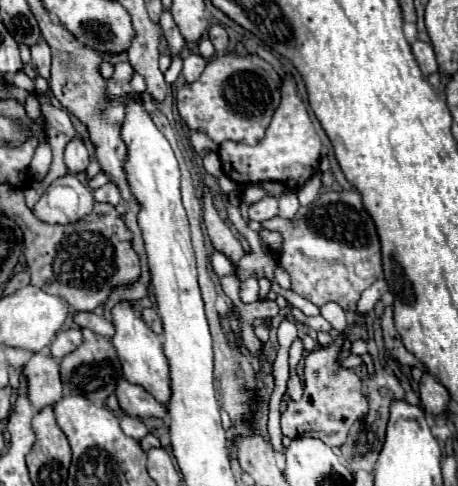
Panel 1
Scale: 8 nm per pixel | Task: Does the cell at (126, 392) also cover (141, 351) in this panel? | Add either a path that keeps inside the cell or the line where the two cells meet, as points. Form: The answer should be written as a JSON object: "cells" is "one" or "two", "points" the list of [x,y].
{"cells":"two","points":[[123,378],[126,378],[130,383],[140,385],[158,403],[167,406]]}

